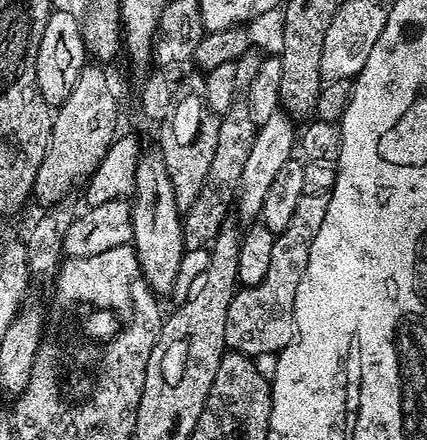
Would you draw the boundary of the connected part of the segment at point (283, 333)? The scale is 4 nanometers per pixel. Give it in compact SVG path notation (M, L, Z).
M327 195L322 196L305 196L298 198L298 204L294 206L294 216L290 218L290 224L286 226L286 230L276 233L276 241L274 242L274 250L270 253L270 268L266 270L266 276L262 278L262 282L258 282L249 288L241 287L236 295L232 297L230 306L226 310L226 334L224 335L225 349L240 352L244 356L254 357L258 354L270 354L271 352L279 354L285 346L291 344L294 339L296 323L294 322L294 294L298 294L298 282L302 282L302 274L306 274L306 262L310 262L310 246L314 242L314 234L318 234L318 226L322 226L322 218L326 218L326 206L328 205Z

